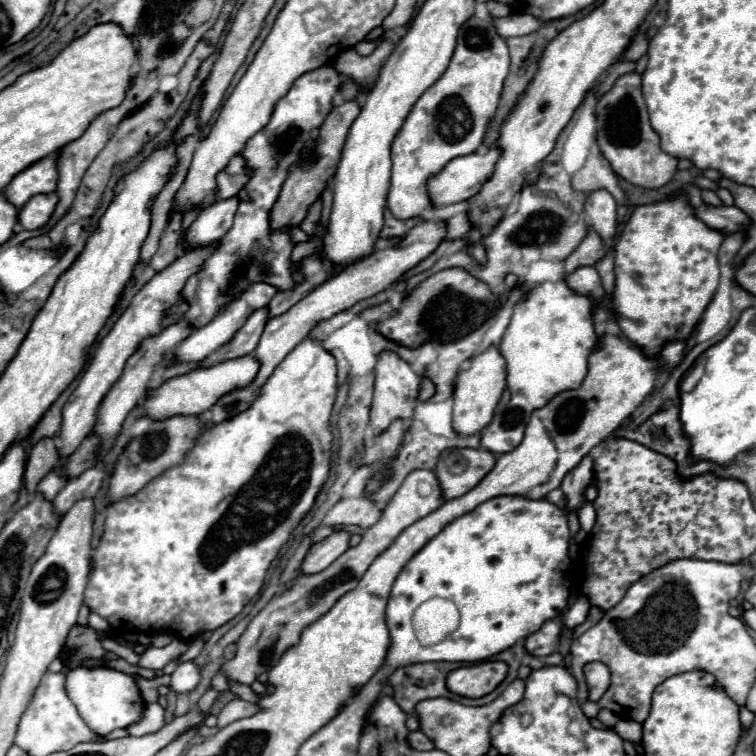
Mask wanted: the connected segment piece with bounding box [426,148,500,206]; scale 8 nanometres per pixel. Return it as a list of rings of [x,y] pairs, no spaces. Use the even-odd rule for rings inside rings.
[[[484,148],[450,160],[438,174],[428,178],[426,188],[432,206],[446,206],[474,196],[492,176],[498,156],[498,148]]]

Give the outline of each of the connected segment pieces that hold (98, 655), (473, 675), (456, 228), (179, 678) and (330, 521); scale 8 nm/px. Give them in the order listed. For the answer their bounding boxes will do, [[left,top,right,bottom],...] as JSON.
[[66,626,106,668],[448,660,508,698],[448,212,472,240],[170,660,200,694],[310,498,382,544]]

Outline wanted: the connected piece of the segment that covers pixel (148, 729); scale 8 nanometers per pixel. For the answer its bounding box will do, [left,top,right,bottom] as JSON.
[128,704,164,736]

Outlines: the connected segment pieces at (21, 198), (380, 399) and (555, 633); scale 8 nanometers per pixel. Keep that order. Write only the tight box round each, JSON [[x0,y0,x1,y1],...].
[[4,156,58,208],[370,350,420,434],[524,620,562,656]]

